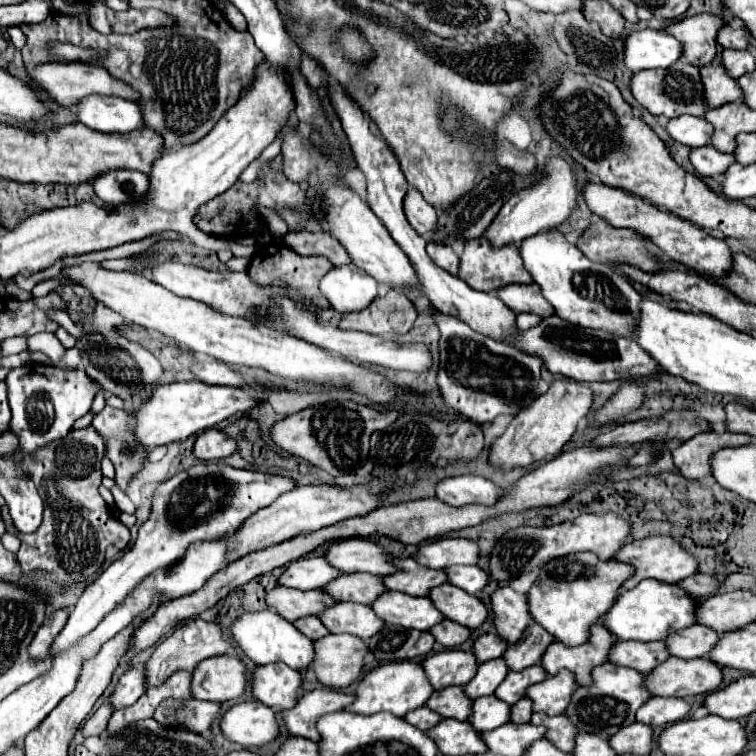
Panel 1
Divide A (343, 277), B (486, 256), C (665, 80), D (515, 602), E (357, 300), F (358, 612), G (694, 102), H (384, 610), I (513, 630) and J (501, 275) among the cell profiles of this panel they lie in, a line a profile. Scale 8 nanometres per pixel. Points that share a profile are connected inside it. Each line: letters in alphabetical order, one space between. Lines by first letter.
A E
B J
C G
D I
F
H

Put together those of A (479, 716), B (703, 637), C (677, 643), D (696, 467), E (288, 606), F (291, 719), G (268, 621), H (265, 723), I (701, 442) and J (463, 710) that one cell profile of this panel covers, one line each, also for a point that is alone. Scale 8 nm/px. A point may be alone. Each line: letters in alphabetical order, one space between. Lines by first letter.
A
B C
D I
E
F
G
H
J

